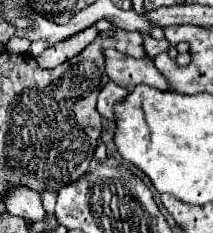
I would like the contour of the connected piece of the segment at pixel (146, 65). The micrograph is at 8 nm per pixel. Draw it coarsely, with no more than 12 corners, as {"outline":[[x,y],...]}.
{"outline":[[103,50],[107,76],[129,92],[137,84],[169,90],[151,58]]}

